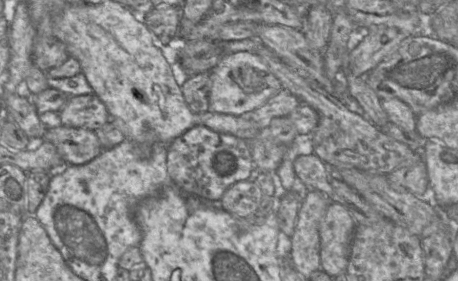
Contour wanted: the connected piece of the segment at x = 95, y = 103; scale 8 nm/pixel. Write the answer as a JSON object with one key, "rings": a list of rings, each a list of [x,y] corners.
{"rings":[[[96,94],[71,96],[59,111],[63,125],[96,131],[111,120],[104,103]]]}

